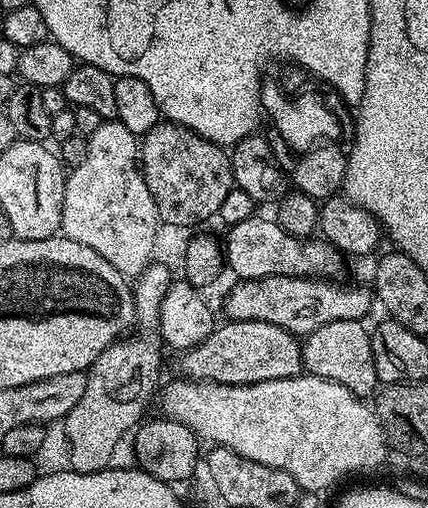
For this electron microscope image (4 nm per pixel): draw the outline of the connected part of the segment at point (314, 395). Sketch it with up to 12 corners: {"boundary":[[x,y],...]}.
{"boundary":[[302,372],[173,382],[161,414],[325,492],[373,470],[374,407]]}

